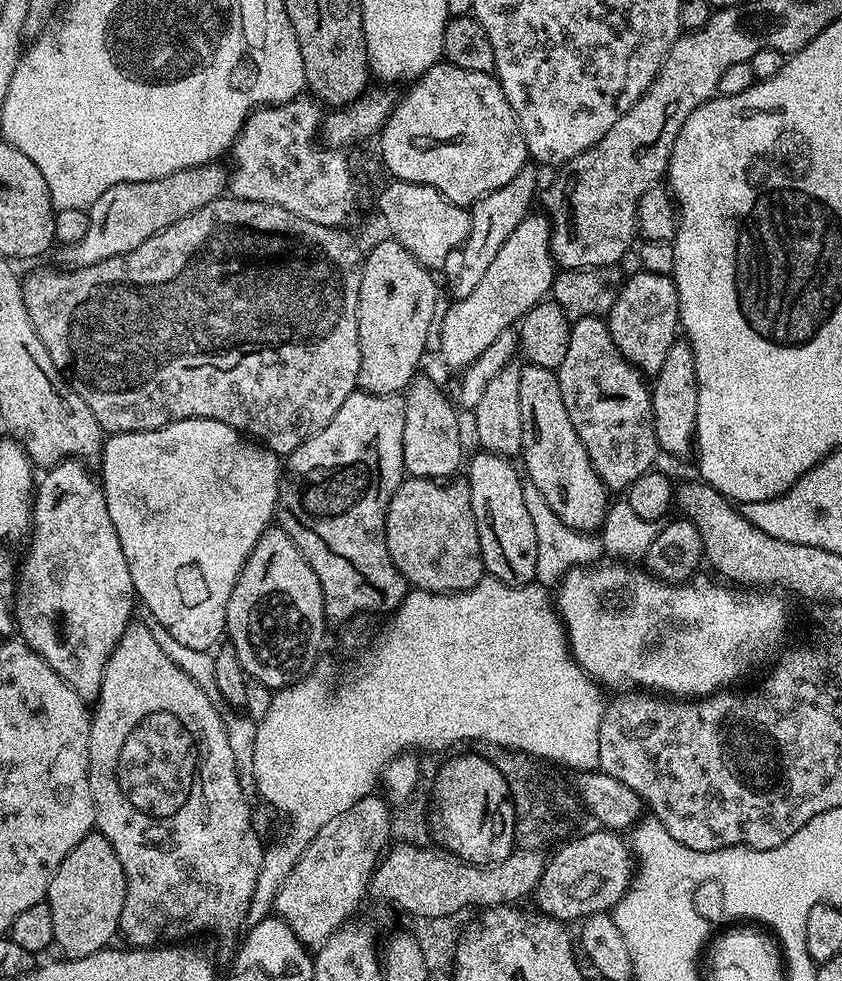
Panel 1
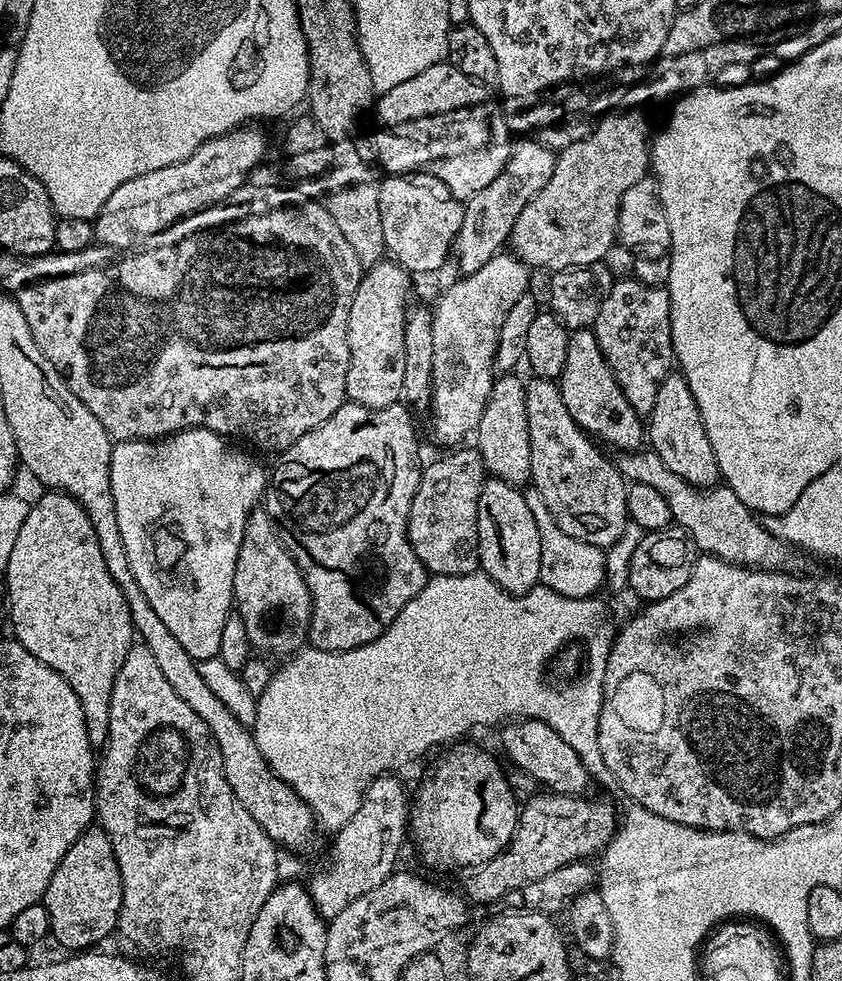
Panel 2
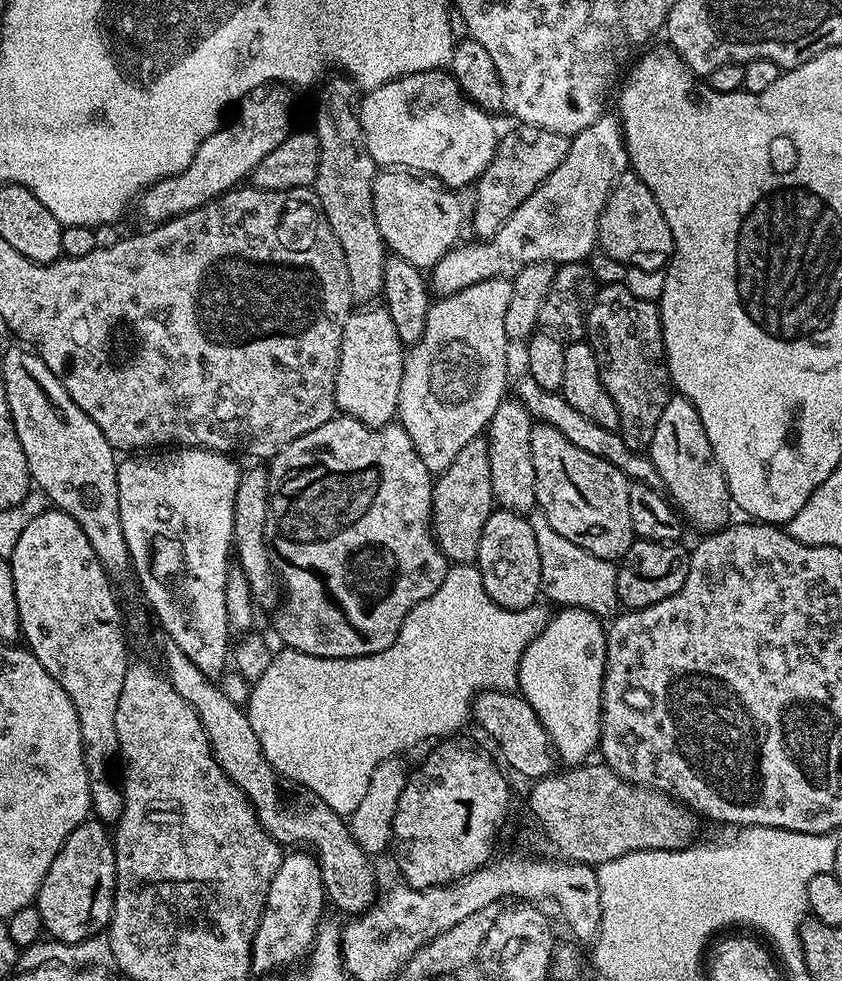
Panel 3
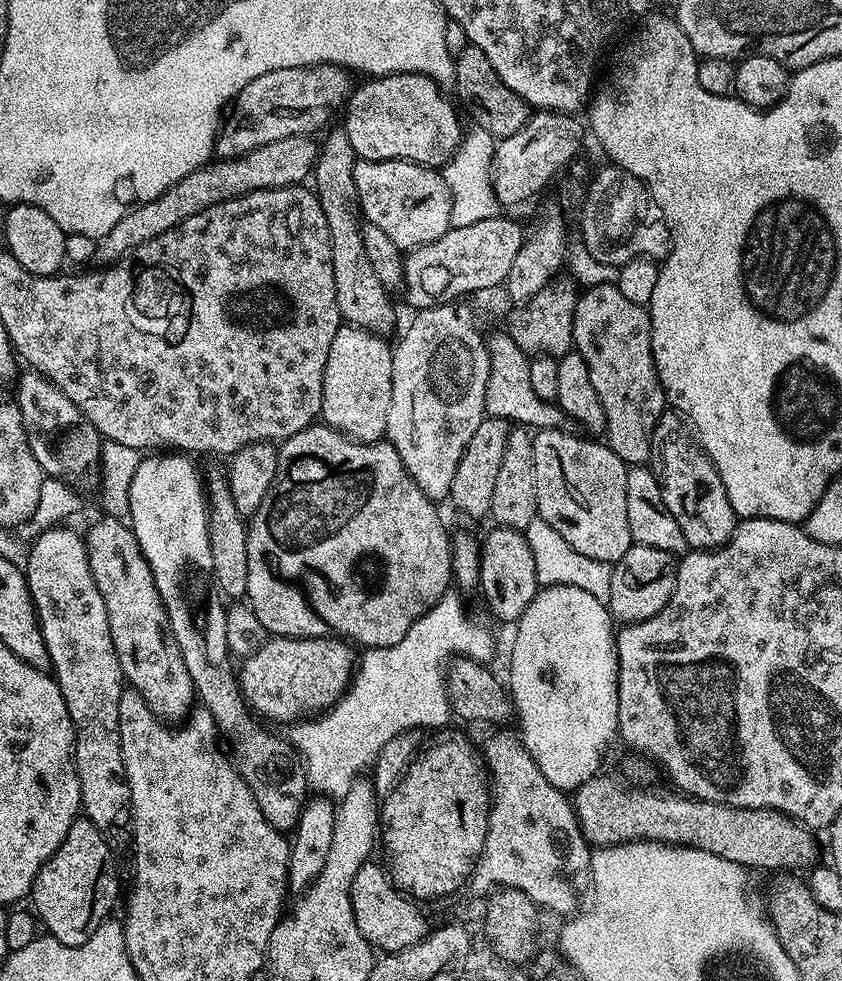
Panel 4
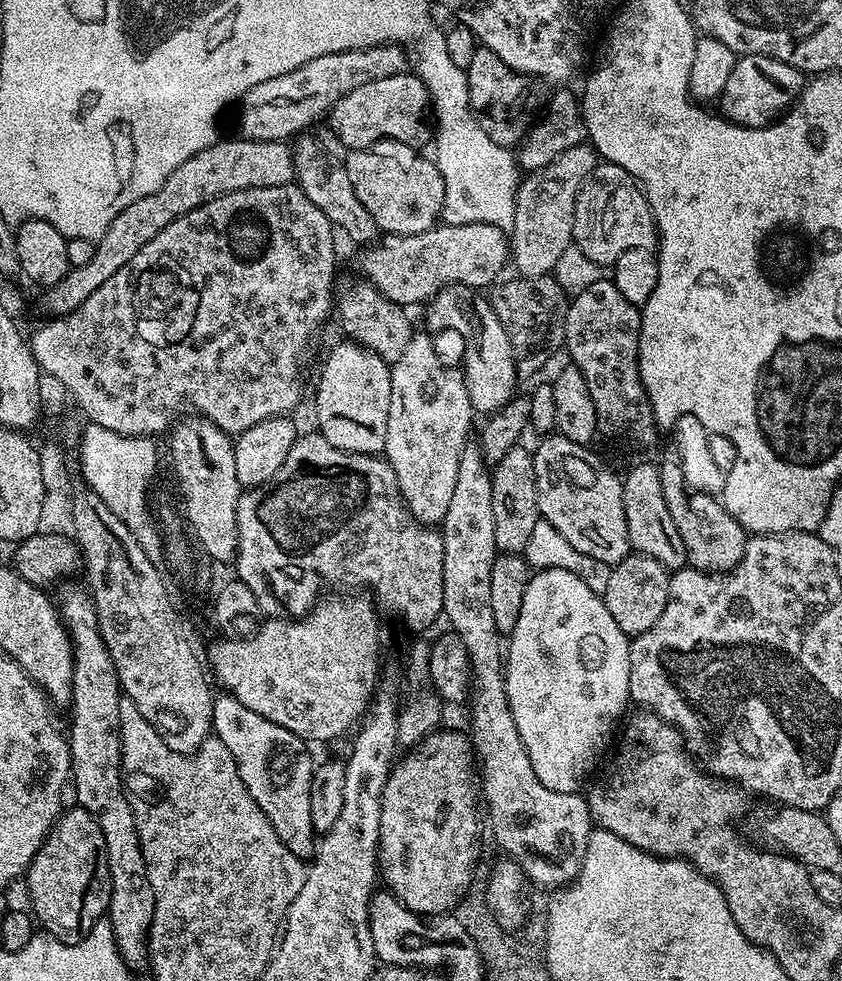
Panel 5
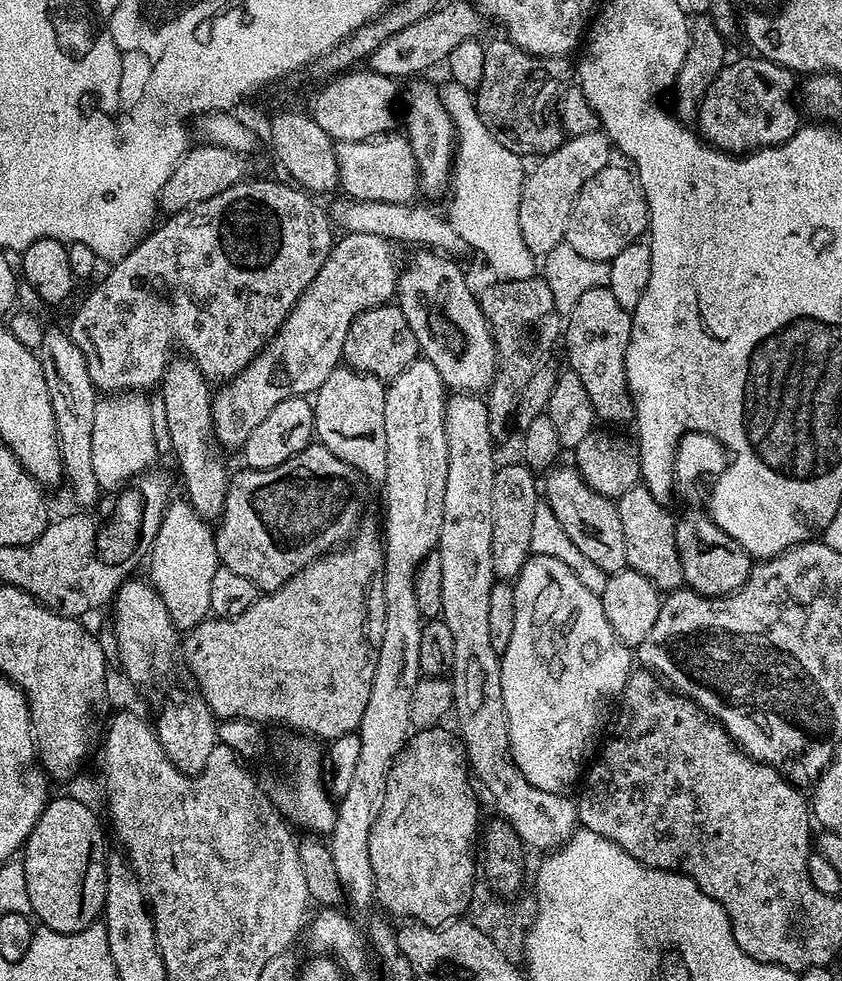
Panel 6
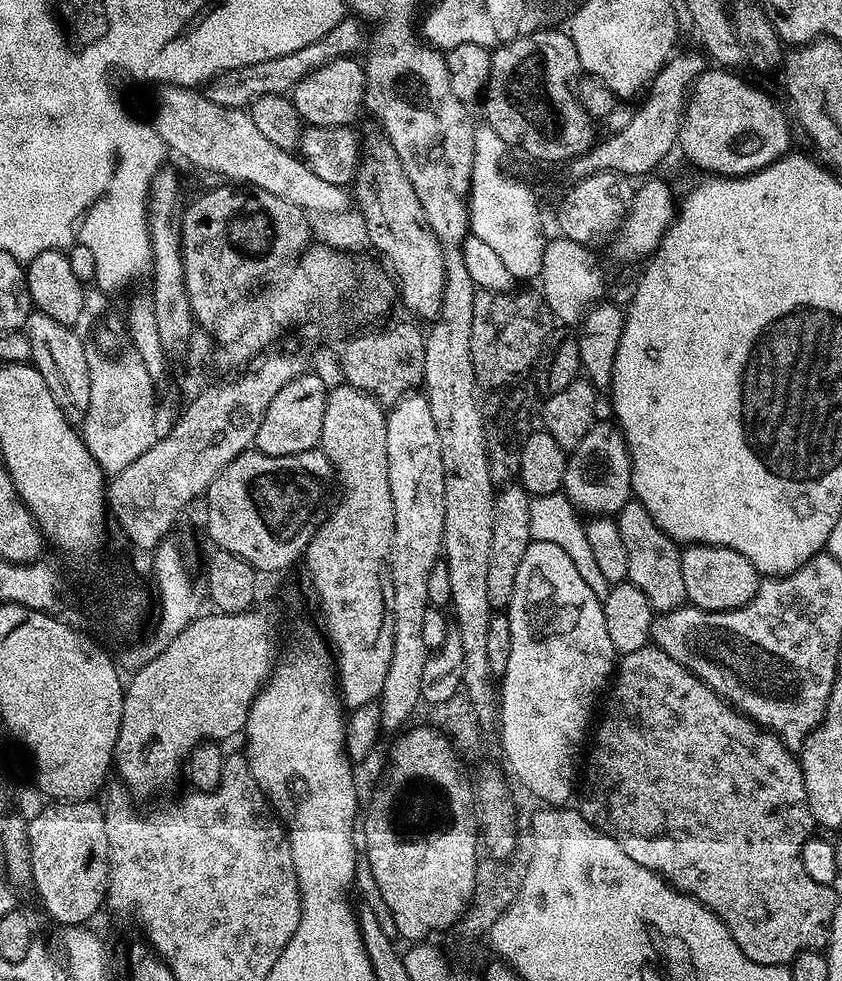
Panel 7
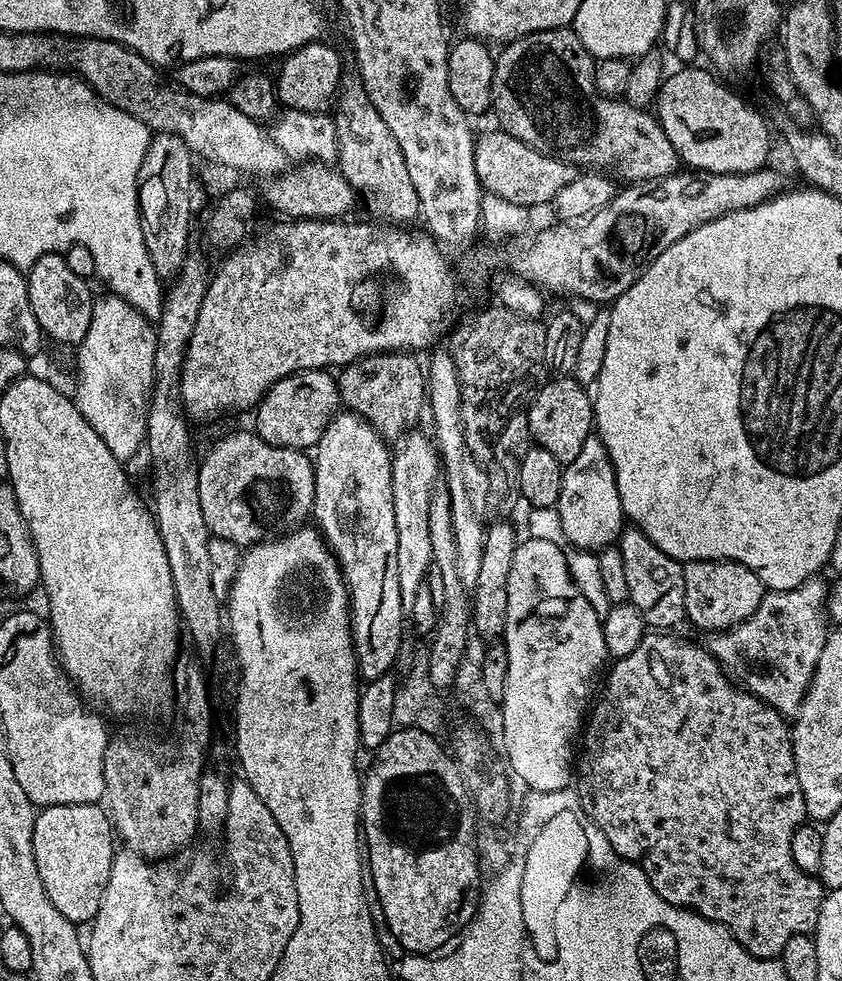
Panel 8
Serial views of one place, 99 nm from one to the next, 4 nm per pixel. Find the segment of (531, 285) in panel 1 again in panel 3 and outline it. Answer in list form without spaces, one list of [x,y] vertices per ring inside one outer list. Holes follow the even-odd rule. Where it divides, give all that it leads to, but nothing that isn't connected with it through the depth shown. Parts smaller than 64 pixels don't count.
[[[501,278],[474,282],[474,286],[466,286],[466,290],[458,290],[449,296],[440,296],[437,299],[437,304],[436,301],[429,303],[426,314],[426,330],[422,330],[422,338],[407,349],[404,357],[404,369],[402,370],[402,386],[398,390],[396,414],[399,424],[406,430],[406,434],[410,434],[410,442],[414,442],[414,450],[418,450],[418,458],[422,458],[422,462],[426,462],[429,472],[433,474],[445,472],[450,466],[450,462],[454,462],[458,450],[462,450],[462,446],[466,446],[466,442],[470,442],[487,429],[490,418],[494,418],[494,410],[498,410],[500,403],[506,399],[507,392],[504,391],[507,388],[509,391],[510,388],[510,380],[508,384],[508,347],[510,347],[510,341],[506,334],[506,310],[511,293],[511,279]]]

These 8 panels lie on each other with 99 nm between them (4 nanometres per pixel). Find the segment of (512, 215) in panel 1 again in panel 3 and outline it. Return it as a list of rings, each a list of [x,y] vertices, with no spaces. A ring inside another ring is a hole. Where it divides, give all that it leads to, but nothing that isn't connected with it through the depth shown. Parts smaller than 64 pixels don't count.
[[[516,126],[513,132],[505,136],[503,133],[490,166],[486,166],[474,185],[476,209],[470,212],[470,228],[472,224],[477,232],[475,235],[480,238],[493,236],[507,222],[510,214],[514,214],[514,210],[518,210],[518,206],[522,206],[522,202],[526,202],[526,198],[530,198],[530,194],[534,194],[534,190],[538,190],[538,186],[546,182],[554,170],[558,170],[558,162],[566,158],[569,143],[569,137],[541,128]]]

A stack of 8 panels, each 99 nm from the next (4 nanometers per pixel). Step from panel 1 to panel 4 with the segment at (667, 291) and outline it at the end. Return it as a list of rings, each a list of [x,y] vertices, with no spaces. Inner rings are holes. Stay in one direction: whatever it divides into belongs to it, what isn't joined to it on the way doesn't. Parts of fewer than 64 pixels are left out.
[[[615,283],[585,287],[576,298],[572,343],[575,351],[582,354],[586,370],[590,370],[590,383],[598,393],[598,402],[602,402],[602,410],[606,410],[604,436],[608,448],[614,450],[614,454],[618,454],[618,458],[622,458],[624,464],[647,465],[651,461],[654,447],[652,443],[654,426],[658,426],[658,418],[662,418],[662,414],[666,411],[662,382],[654,366],[652,327],[647,307],[630,302]]]

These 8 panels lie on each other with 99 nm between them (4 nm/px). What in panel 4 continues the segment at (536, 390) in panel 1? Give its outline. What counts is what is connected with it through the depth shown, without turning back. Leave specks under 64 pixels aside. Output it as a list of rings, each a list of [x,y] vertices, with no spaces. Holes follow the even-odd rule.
[[[542,428],[533,435],[536,511],[539,519],[550,522],[550,526],[554,526],[554,530],[558,530],[558,534],[562,534],[562,538],[566,538],[566,542],[570,542],[570,546],[574,546],[574,550],[578,550],[578,554],[586,554],[586,558],[594,558],[603,564],[614,565],[633,546],[630,522],[626,519],[626,474],[628,473],[629,465],[624,464],[622,458],[618,458],[618,454],[614,454],[614,450],[608,448],[607,443],[601,442],[596,438],[585,438],[583,435],[580,435],[581,437],[571,436],[570,433],[571,431],[558,428]]]

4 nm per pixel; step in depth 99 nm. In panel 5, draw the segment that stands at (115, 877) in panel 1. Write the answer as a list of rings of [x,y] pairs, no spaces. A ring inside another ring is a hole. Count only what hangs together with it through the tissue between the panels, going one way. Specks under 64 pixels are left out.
[[[69,807],[48,831],[44,845],[36,851],[26,873],[26,883],[32,903],[31,915],[47,935],[64,944],[77,944],[90,934],[94,922],[105,919],[110,902],[110,874],[106,862],[106,838],[98,830],[98,822],[84,808]]]

